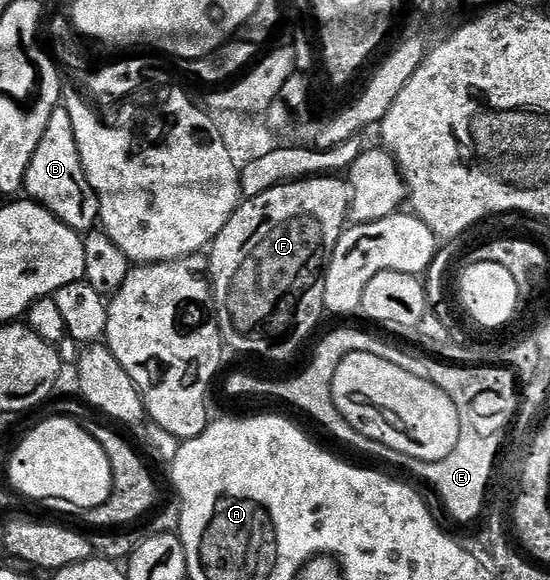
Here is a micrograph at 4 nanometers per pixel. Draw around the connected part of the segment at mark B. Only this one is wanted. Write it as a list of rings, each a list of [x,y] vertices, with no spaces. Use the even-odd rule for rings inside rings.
[[[65,107],[54,109],[52,111],[52,119],[48,119],[48,131],[44,131],[44,139],[40,139],[40,147],[36,147],[36,155],[32,155],[32,163],[28,163],[24,193],[29,200],[36,201],[39,205],[43,205],[44,208],[49,211],[49,213],[55,213],[56,216],[58,216],[58,218],[69,227],[69,229],[73,229],[74,232],[79,235],[90,233],[90,231],[99,224],[100,218],[98,215],[98,196],[96,195],[96,191],[92,191],[92,187],[84,175],[84,167],[80,163],[80,151],[76,147],[76,131],[72,129],[72,119],[68,117],[68,111],[65,109]]]

